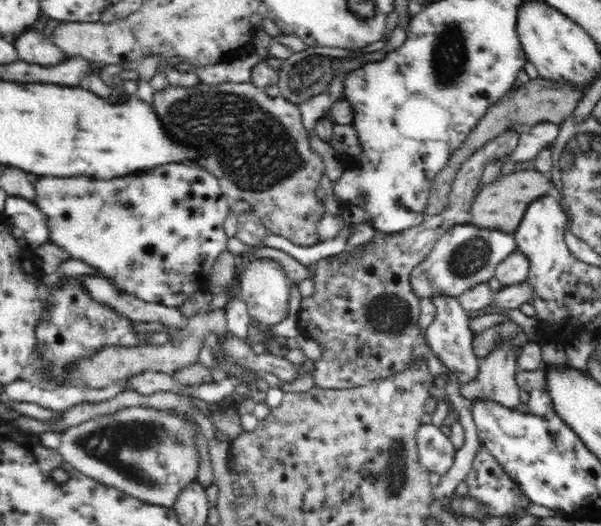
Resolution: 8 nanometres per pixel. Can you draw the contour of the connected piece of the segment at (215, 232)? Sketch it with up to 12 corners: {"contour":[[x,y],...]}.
{"contour":[[194,163],[40,175],[50,242],[180,308],[227,250]]}

